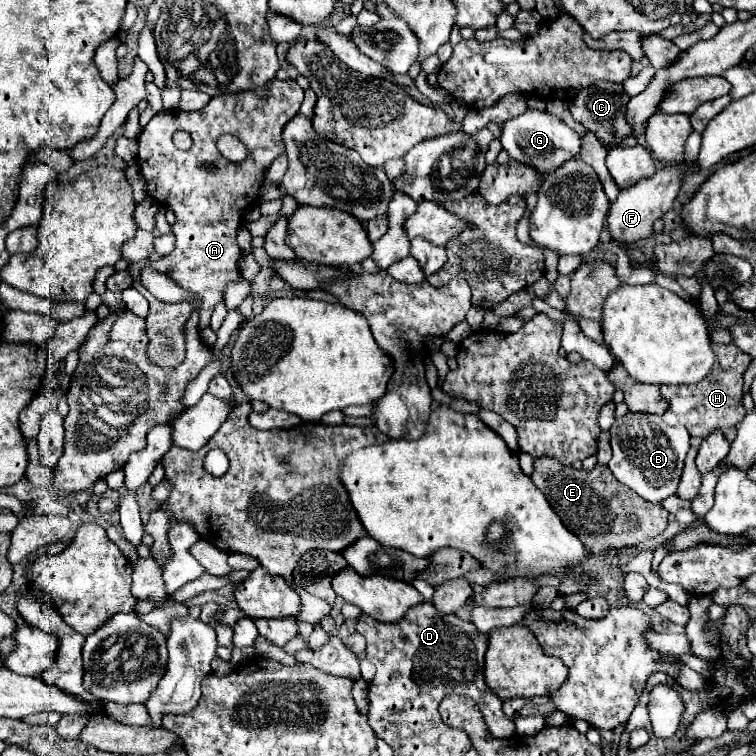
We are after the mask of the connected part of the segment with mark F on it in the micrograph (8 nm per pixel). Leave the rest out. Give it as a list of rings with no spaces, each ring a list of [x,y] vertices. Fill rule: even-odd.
[[[662,168],[654,176],[640,180],[628,190],[622,190],[620,196],[612,202],[606,220],[608,222],[606,230],[610,234],[610,240],[620,248],[626,248],[630,244],[650,238],[654,234],[654,222],[672,208],[672,202],[680,190],[680,182],[682,182],[682,172],[678,172],[676,168]]]

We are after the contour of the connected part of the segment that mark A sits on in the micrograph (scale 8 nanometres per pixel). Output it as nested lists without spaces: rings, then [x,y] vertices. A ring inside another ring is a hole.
[[[274,78],[268,86],[268,100],[262,100],[254,92],[240,92],[240,94],[216,96],[206,104],[206,108],[196,110],[196,112],[164,110],[164,112],[158,112],[154,116],[154,120],[150,120],[138,136],[138,164],[144,166],[142,176],[148,184],[148,194],[154,200],[158,200],[160,204],[168,204],[168,208],[172,208],[176,214],[176,224],[172,226],[172,232],[176,236],[176,248],[172,250],[172,254],[160,258],[158,262],[150,262],[150,266],[162,274],[174,278],[184,288],[202,296],[204,316],[200,316],[200,324],[198,324],[200,330],[210,326],[210,314],[212,314],[214,306],[222,300],[226,282],[240,276],[238,260],[240,260],[242,252],[236,244],[236,232],[238,232],[240,224],[244,222],[246,208],[250,210],[254,204],[260,202],[258,190],[264,182],[264,174],[266,174],[268,166],[272,164],[274,158],[286,154],[280,134],[282,134],[284,124],[298,114],[302,100],[304,100],[302,88],[294,80]],[[176,128],[190,132],[190,136],[194,140],[194,146],[190,150],[184,152],[184,150],[174,148],[172,134]],[[226,132],[240,138],[244,142],[244,146],[248,148],[248,156],[242,162],[230,162],[218,152],[216,140],[218,140],[218,136],[222,136]]]

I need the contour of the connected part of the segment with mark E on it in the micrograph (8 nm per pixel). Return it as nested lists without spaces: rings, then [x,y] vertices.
[[[550,456],[534,458],[532,482],[542,490],[552,510],[560,516],[562,524],[586,544],[590,552],[606,552],[612,548],[638,546],[644,540],[660,536],[668,524],[668,510],[662,504],[652,504],[636,492],[620,484],[608,466],[596,464],[594,470],[576,470],[564,466]]]

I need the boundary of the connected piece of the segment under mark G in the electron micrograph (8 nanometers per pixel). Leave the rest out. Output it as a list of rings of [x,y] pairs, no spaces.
[[[526,110],[518,118],[504,122],[500,142],[512,160],[520,164],[532,164],[536,172],[546,174],[580,154],[580,138],[576,136],[576,132],[570,126],[566,126],[560,118],[542,110]]]

